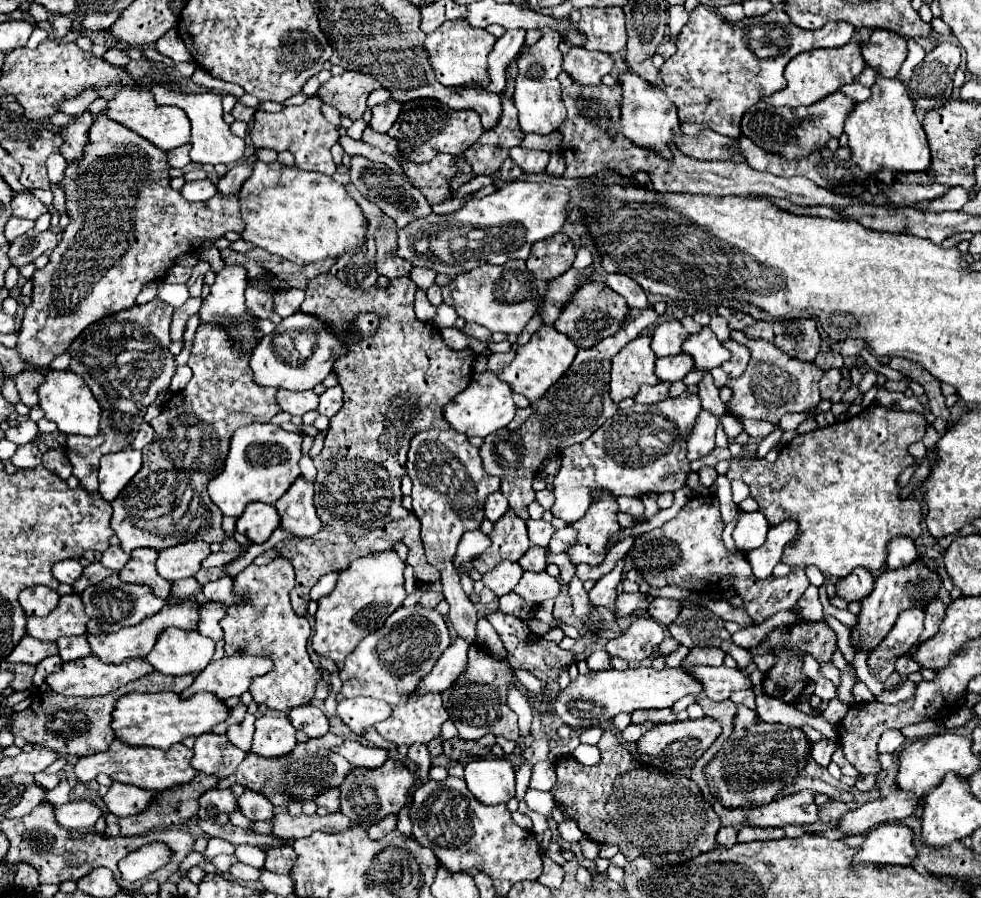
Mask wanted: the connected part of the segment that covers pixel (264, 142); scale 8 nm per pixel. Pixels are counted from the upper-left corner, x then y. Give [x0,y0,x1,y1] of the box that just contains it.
[249,97,339,175]

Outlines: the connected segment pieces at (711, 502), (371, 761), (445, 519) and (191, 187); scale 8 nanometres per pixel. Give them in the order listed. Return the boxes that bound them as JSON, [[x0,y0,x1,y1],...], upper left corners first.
[[629,495,809,623],[333,739,389,769],[407,429,501,643],[181,179,217,201]]

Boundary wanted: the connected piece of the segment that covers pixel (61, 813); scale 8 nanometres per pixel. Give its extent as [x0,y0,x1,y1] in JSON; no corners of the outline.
[55,801,103,829]

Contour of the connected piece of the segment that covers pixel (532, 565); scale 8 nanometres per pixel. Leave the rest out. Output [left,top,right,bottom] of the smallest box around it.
[519,547,545,573]

